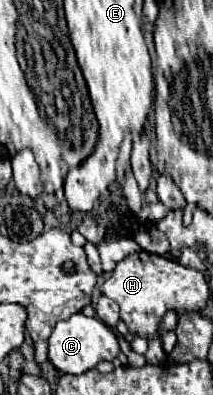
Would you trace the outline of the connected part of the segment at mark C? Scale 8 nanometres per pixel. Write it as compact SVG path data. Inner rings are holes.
M82 312L74 314L68 320L58 322L48 340L48 360L64 374L84 374L102 360L112 362L118 354L120 354L120 344L116 332L102 320L88 318Z

